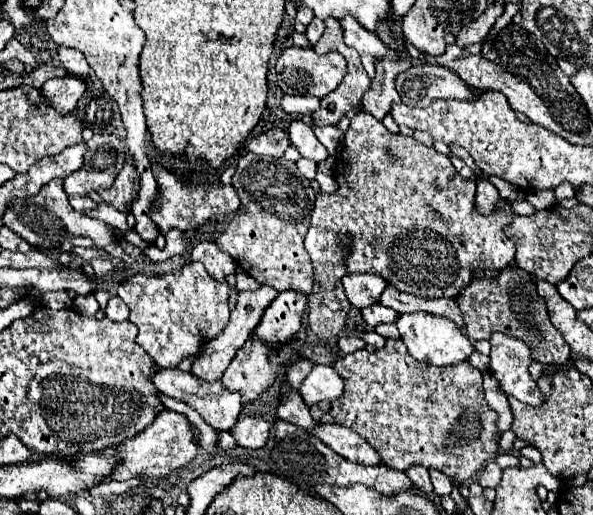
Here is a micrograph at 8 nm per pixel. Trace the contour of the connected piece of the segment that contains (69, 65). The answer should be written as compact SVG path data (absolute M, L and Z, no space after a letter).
M59 47L59 53L57 53L59 61L61 61L61 67L75 75L75 77L89 77L91 75L91 65L87 63L87 59L83 57L81 51L77 49L67 49L67 47Z

